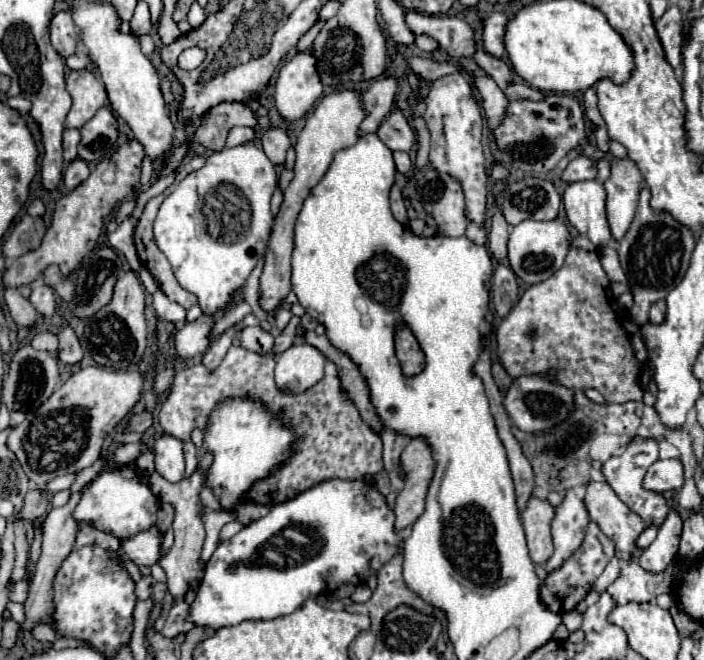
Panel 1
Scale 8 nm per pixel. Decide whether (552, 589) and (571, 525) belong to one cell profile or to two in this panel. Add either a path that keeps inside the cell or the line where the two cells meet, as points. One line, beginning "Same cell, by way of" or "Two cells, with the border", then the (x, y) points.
Two cells, with the border (548, 573), (560, 568), (579, 550), (581, 544), (583, 544), (588, 523), (591, 522)

